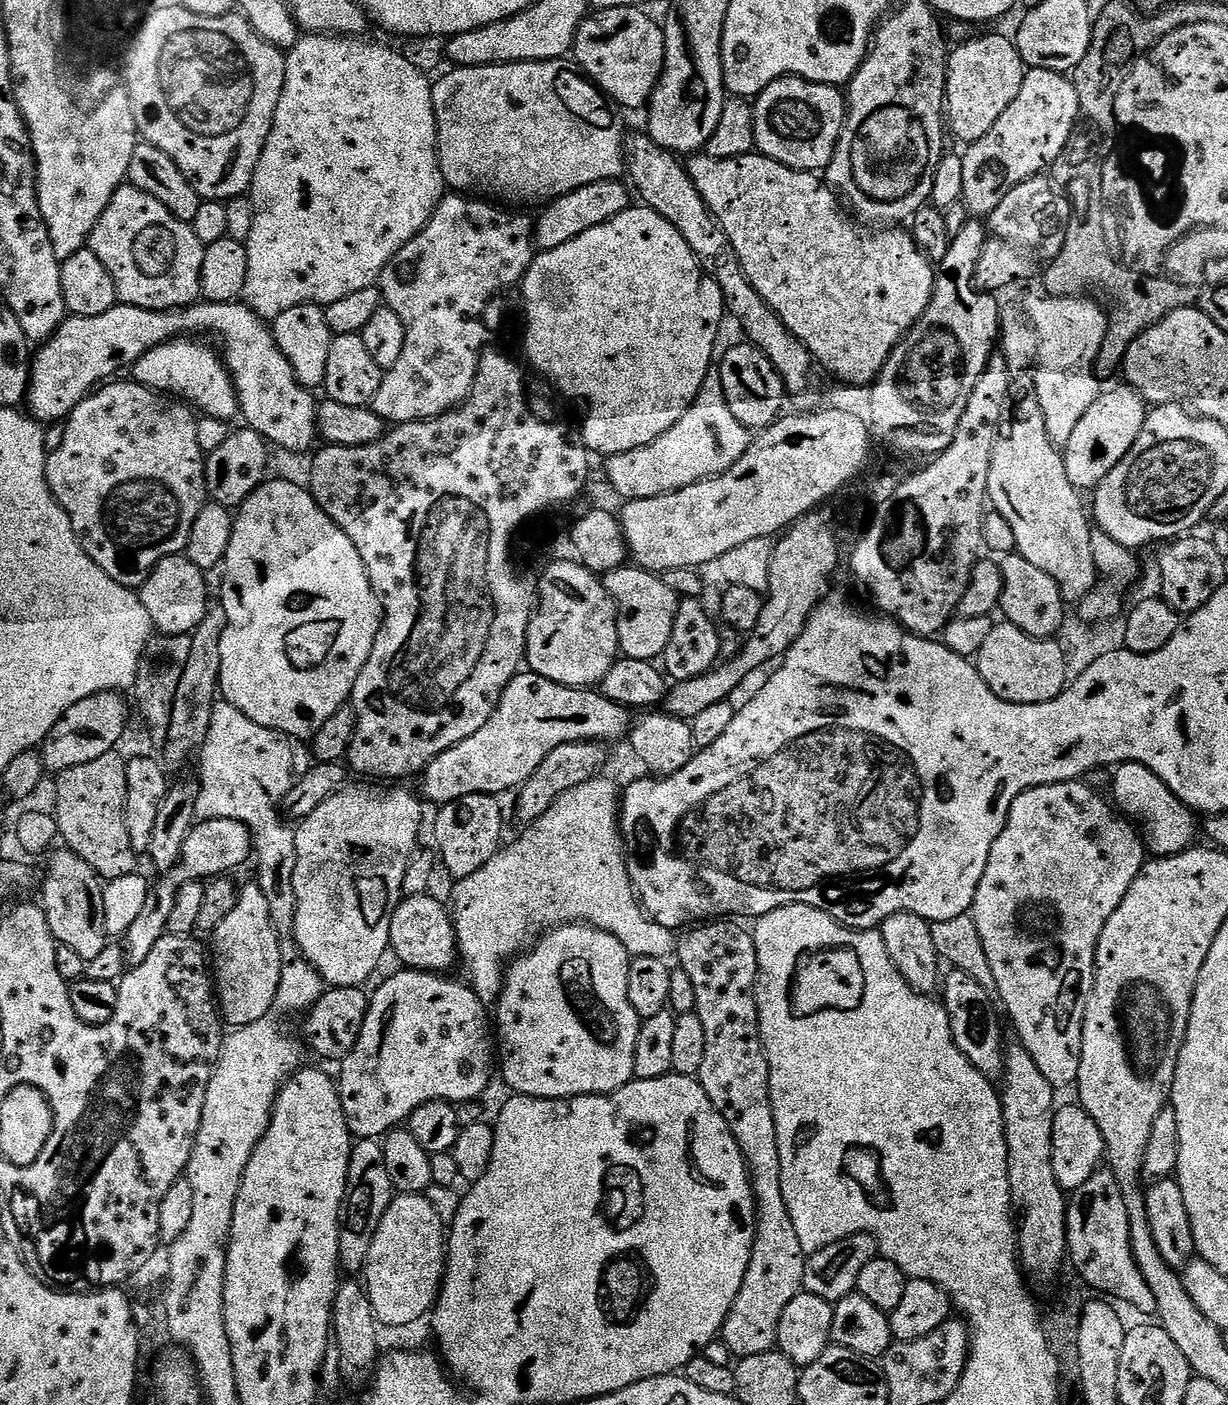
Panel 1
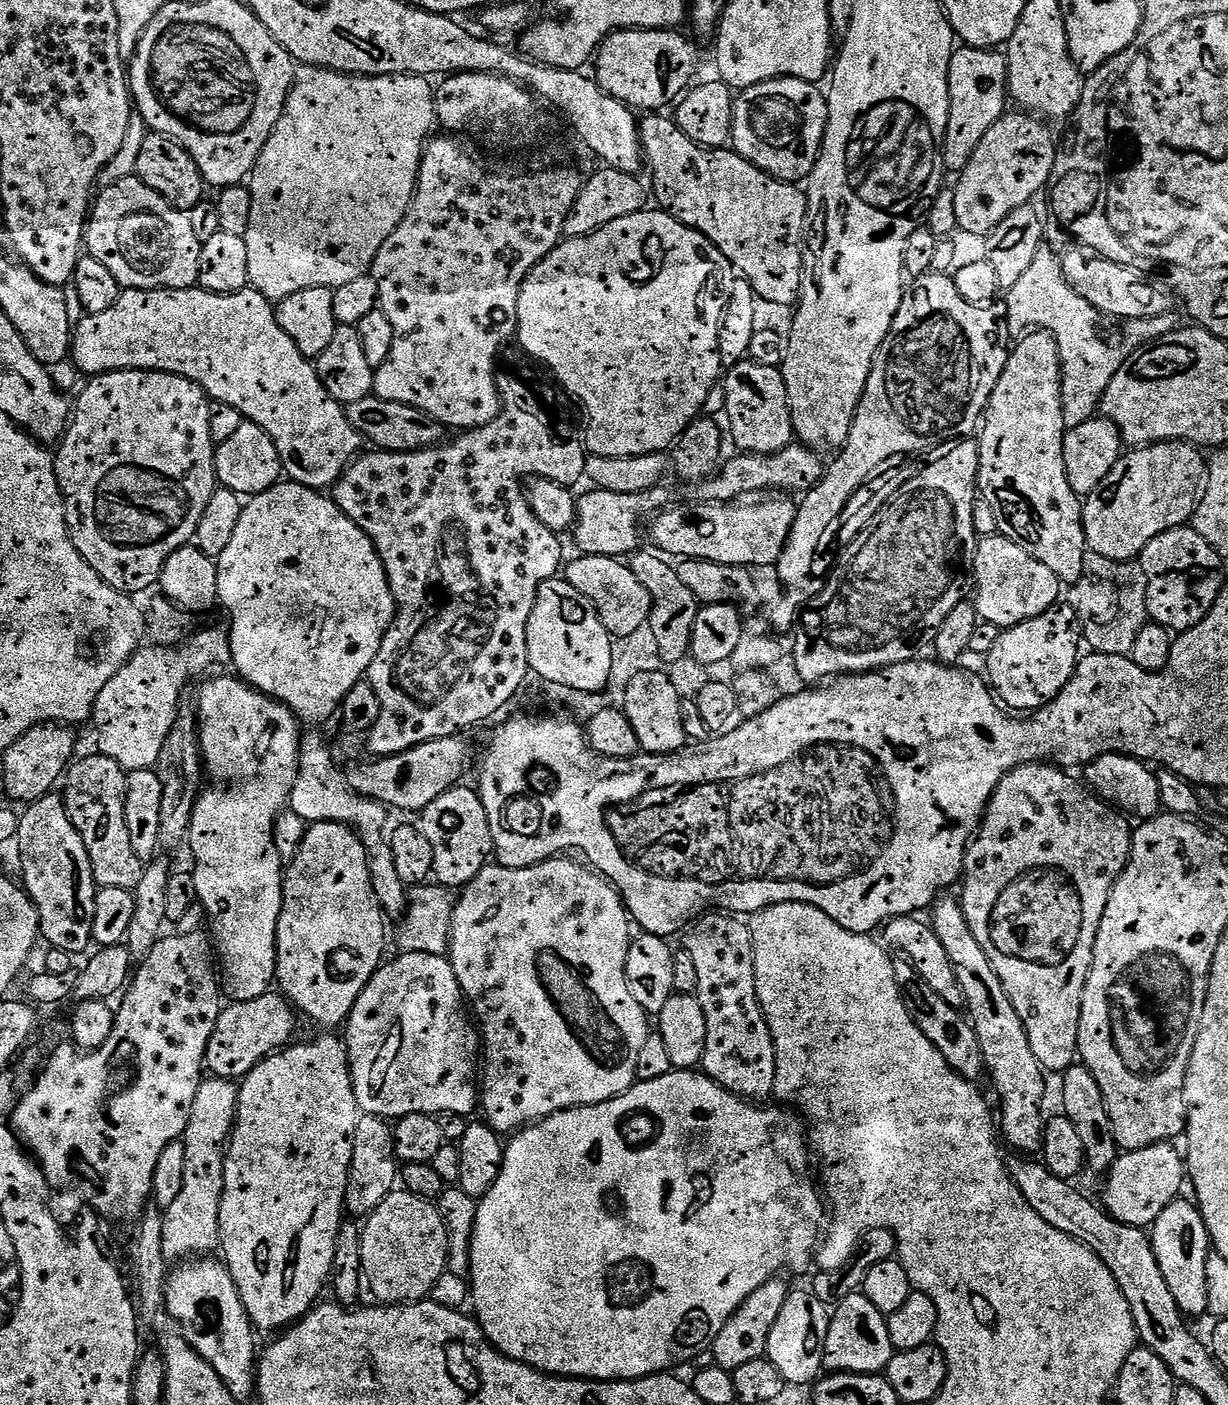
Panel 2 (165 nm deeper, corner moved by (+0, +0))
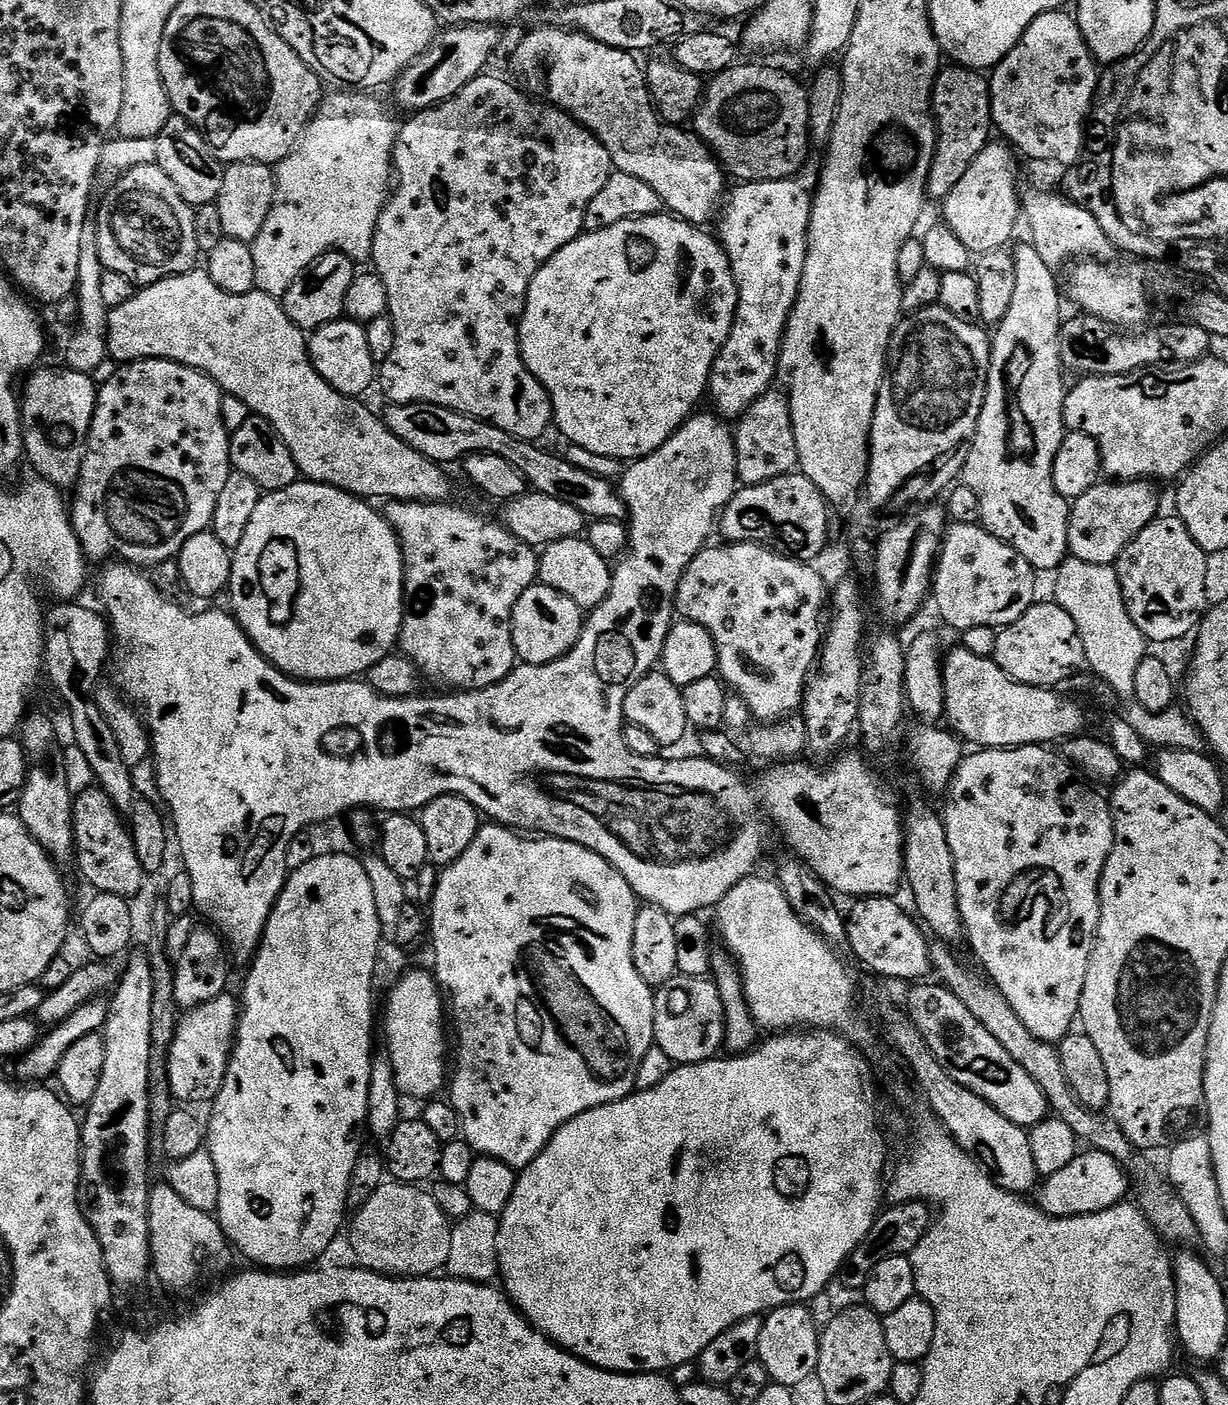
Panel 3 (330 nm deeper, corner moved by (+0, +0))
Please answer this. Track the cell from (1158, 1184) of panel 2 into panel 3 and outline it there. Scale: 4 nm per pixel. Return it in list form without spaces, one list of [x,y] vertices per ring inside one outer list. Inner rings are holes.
[[[1084,1150],[1070,1166],[1058,1170],[1058,1174],[1043,1177],[1034,1200],[1047,1216],[1085,1216],[1125,1203],[1127,1192],[1130,1192],[1130,1177],[1124,1165],[1105,1152]]]

